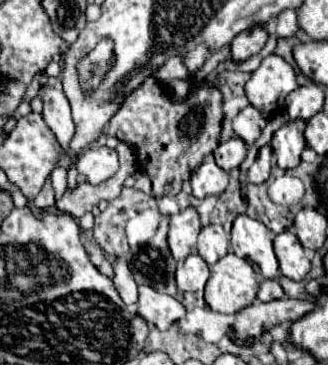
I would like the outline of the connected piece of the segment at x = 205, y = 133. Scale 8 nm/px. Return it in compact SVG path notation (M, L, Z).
M145 77L143 85L139 89L131 91L127 97L123 97L117 113L111 117L111 121L105 125L103 135L117 137L119 141L131 145L137 151L137 161L141 169L149 175L151 179L151 197L173 197L181 191L183 181L191 177L191 173L205 161L207 155L215 151L215 147L221 143L221 133L223 133L223 95L215 85L207 85L205 81L195 85L193 93L189 93L185 99L177 101L173 99L167 89L155 79L155 77Z

